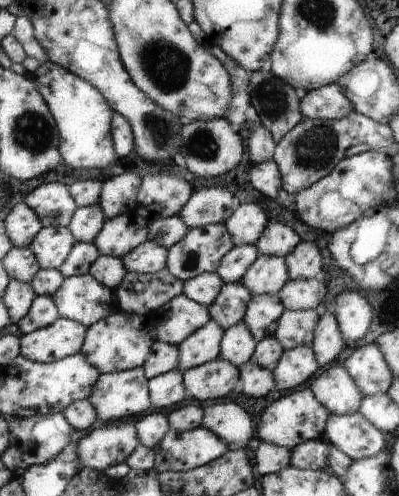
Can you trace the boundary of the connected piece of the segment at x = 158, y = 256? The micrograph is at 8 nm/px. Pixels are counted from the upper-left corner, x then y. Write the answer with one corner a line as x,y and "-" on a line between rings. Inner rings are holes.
149,240
123,259
129,271
156,274
161,270
168,269
170,249
164,248
162,244
158,244
154,240

